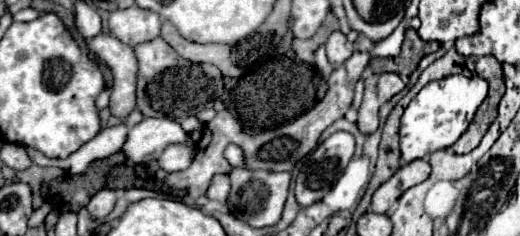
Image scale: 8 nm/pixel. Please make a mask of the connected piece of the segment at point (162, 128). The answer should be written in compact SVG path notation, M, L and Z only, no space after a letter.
M152 117L152 119L142 119L138 125L130 129L122 151L132 163L148 163L152 159L158 159L168 145L184 141L186 133L180 127L180 123L170 121L166 117L162 119Z

